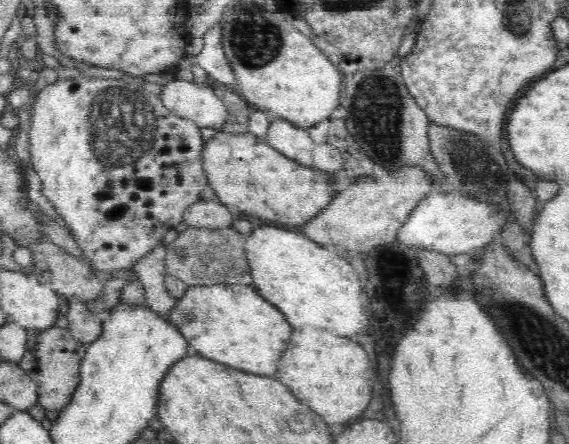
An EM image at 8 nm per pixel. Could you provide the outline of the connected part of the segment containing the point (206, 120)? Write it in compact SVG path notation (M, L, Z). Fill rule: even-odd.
M174 79L162 86L160 100L173 115L190 119L199 127L220 131L227 121L226 105L208 85Z

